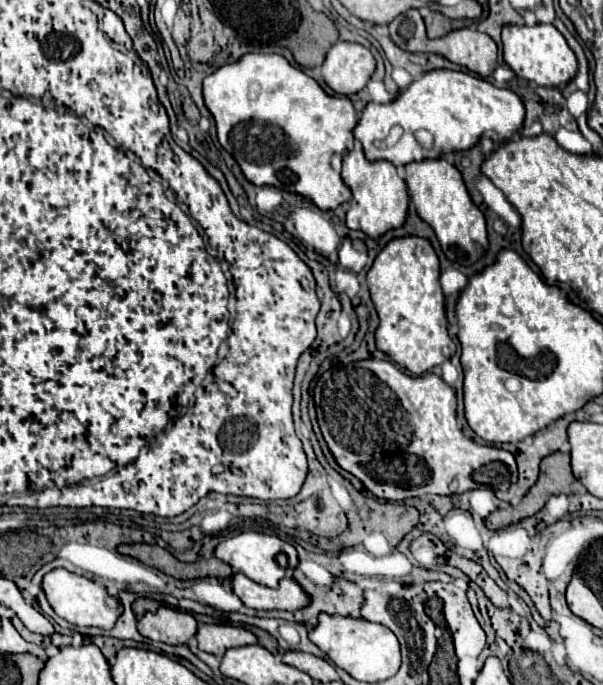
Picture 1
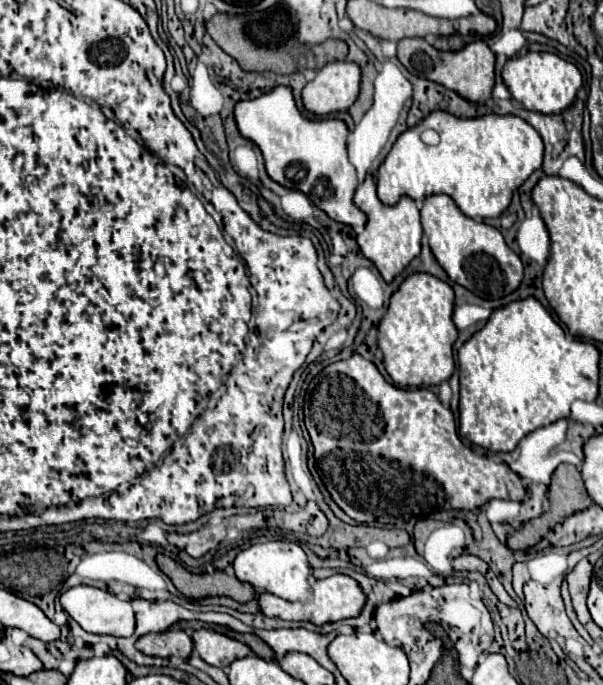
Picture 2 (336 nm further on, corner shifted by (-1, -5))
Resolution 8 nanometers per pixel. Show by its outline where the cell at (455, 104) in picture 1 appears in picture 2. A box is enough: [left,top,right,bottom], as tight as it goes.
[378,110,542,218]

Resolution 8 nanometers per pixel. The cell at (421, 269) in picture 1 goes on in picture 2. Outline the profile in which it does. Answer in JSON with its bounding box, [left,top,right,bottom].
[378,276,458,388]

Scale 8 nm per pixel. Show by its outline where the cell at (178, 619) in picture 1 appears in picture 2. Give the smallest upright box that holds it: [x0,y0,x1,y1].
[136,630,192,658]

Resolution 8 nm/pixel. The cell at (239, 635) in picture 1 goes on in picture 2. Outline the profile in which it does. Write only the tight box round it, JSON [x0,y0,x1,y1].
[192,628,252,668]

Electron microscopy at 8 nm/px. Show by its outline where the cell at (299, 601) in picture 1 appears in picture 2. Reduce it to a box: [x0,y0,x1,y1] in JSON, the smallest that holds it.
[258,574,368,626]

